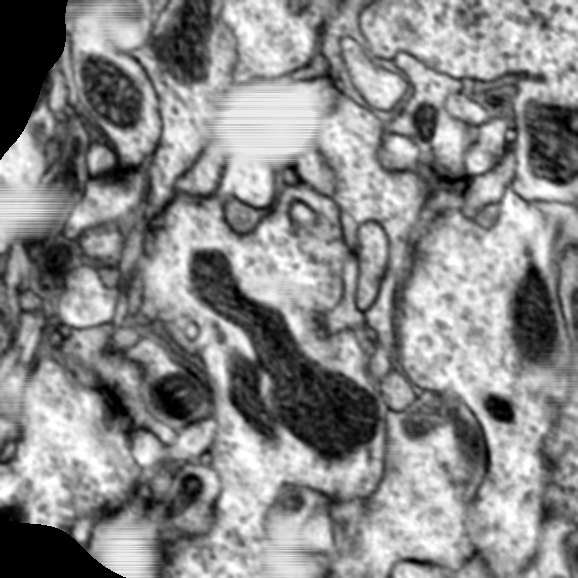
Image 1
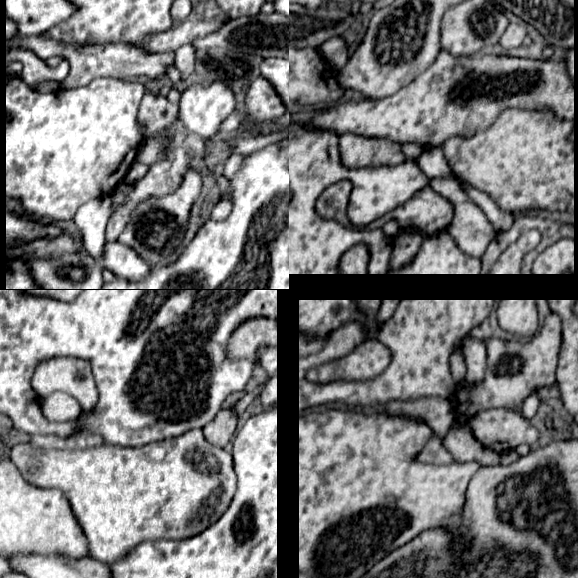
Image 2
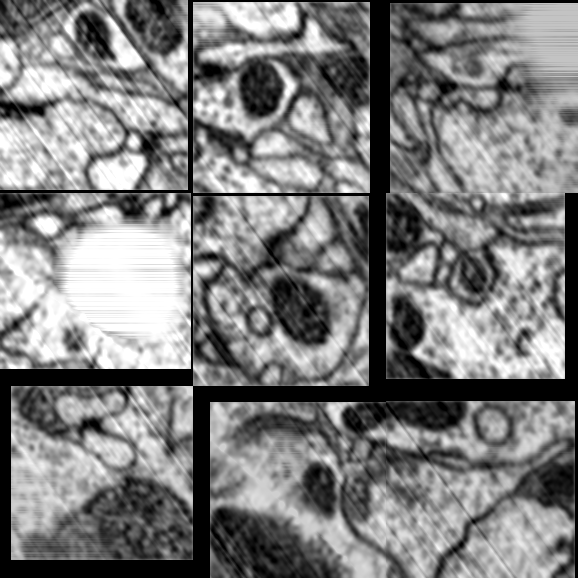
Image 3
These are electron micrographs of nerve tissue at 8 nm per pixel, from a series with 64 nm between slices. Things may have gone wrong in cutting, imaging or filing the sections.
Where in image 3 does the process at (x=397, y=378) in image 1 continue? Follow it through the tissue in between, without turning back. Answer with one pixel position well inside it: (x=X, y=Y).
(x=363, y=449)

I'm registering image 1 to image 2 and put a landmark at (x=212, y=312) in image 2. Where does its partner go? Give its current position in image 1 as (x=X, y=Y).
(x=286, y=357)

